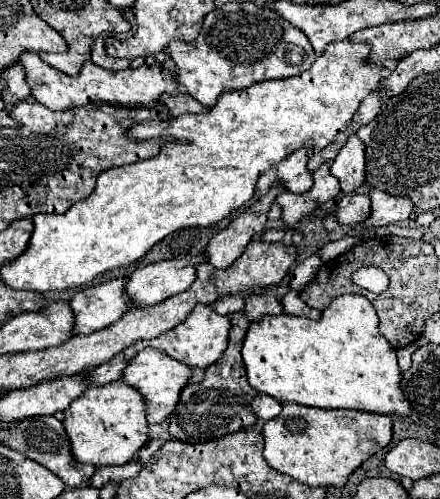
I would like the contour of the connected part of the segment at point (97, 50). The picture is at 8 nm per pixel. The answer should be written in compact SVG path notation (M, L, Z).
M104 35L95 39L93 50L91 50L91 60L93 60L97 66L107 68L107 70L125 70L130 64L129 60L127 62L126 59L117 59L107 56L107 52L105 52Z

